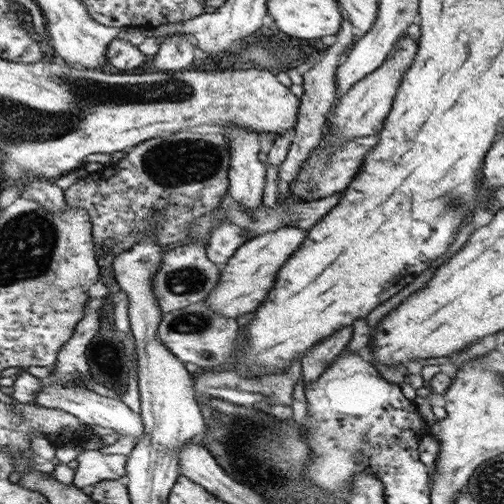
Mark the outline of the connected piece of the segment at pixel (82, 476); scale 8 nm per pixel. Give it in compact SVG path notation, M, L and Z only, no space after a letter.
M82 449L76 459L79 464L73 472L73 487L83 490L100 480L124 480L126 457L103 454L97 449Z

